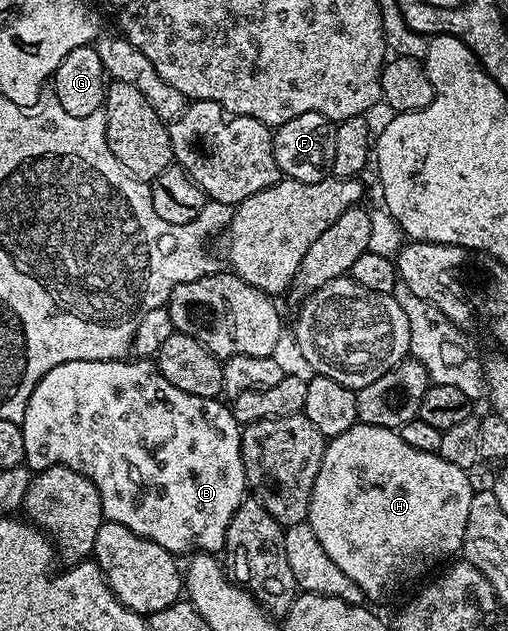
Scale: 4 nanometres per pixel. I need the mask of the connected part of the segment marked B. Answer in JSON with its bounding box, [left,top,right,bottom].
[21,357,247,557]

